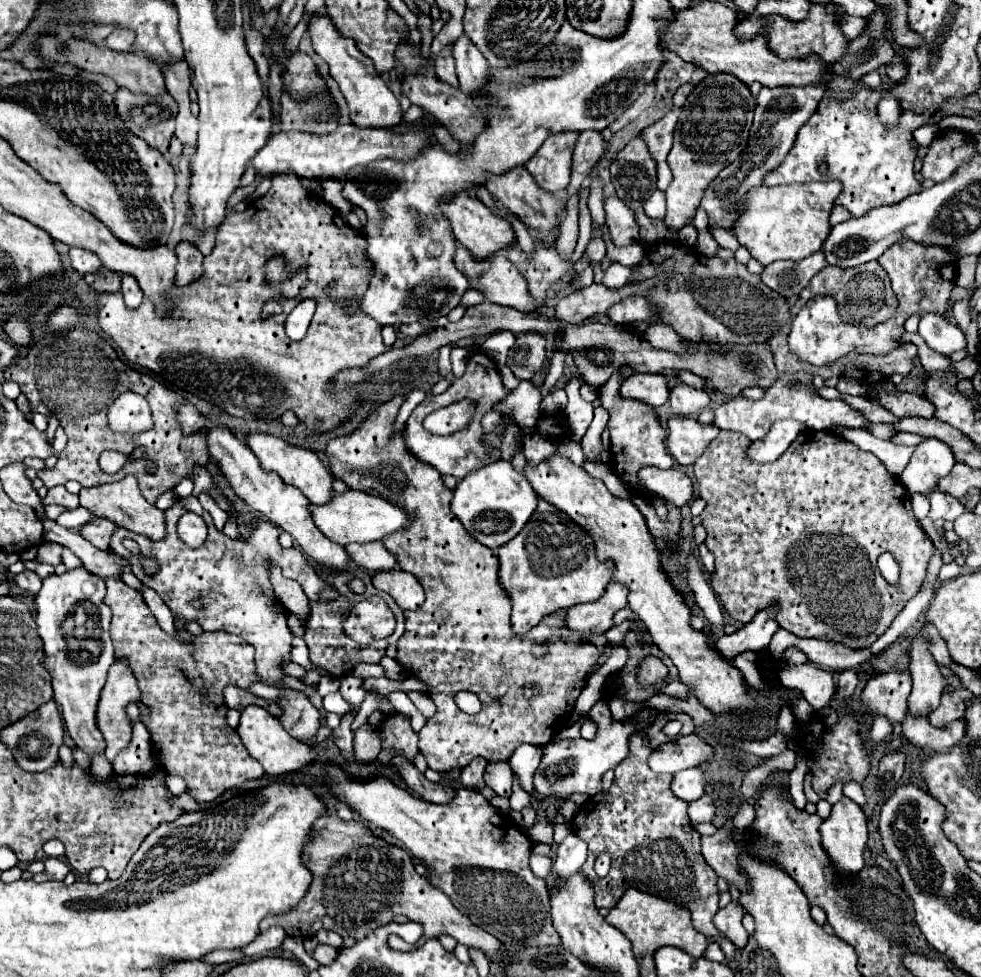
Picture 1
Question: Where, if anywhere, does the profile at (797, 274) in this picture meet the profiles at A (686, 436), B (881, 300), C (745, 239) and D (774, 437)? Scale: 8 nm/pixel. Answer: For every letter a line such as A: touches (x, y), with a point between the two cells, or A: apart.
A: apart
B: touches (813, 278)
C: touches (793, 259)
D: apart

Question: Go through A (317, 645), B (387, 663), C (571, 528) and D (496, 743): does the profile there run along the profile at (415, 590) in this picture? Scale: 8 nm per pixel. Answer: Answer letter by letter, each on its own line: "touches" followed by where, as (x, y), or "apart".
A: touches (374, 585)
B: apart
C: apart
D: touches (419, 583)

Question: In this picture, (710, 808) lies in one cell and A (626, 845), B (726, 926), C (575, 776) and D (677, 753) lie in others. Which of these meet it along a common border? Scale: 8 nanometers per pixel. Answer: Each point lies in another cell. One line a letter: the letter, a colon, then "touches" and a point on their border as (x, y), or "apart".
A: touches (688, 815)
B: apart
C: apart
D: apart

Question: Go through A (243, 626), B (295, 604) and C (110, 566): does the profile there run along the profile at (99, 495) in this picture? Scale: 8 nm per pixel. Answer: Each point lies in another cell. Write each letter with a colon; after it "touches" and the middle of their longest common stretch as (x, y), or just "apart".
A: touches (147, 535)
B: apart
C: apart

